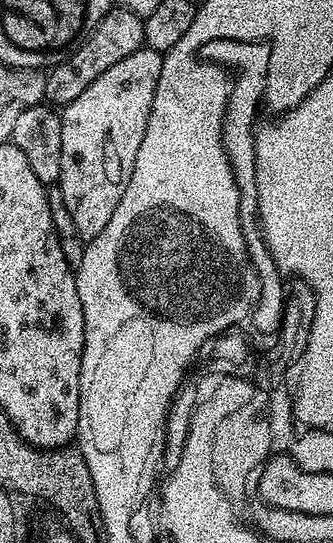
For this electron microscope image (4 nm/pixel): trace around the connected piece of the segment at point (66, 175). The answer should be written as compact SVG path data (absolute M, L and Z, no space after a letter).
M144 48L133 52L133 56L125 56L125 60L113 64L113 68L101 72L101 76L97 76L97 80L93 80L93 84L77 96L77 100L62 107L61 176L57 185L61 188L61 196L65 196L65 208L69 208L69 216L73 216L73 224L84 240L94 240L98 234L105 232L105 224L109 224L117 203L121 196L125 196L125 188L137 160L137 148L141 148L141 140L149 124L149 112L153 108L153 96L157 92L157 80L164 60L164 55L158 50Z

